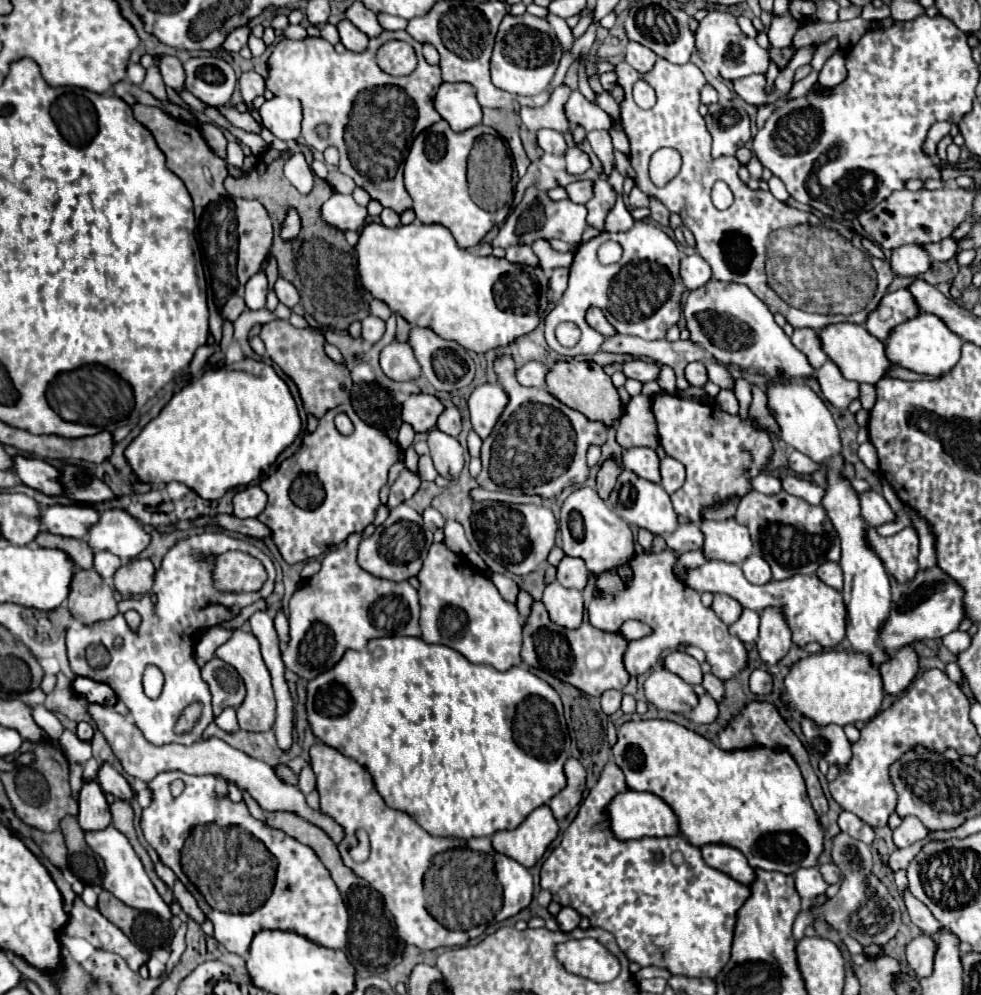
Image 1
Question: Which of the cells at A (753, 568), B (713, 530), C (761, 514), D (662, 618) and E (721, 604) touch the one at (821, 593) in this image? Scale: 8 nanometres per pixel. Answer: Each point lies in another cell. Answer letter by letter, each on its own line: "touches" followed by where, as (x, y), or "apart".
A: touches (748, 579)
B: touches (724, 561)
C: touches (793, 575)
D: touches (692, 587)
E: touches (731, 597)

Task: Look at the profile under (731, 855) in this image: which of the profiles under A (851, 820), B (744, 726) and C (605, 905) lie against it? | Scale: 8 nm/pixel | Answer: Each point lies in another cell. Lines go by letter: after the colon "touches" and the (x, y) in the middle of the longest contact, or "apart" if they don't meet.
A: apart
B: apart
C: touches (721, 871)

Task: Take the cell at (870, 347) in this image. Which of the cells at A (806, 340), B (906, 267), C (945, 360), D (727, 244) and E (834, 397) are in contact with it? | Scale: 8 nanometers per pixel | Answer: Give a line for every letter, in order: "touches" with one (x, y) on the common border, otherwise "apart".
A: touches (820, 345)
B: apart
C: touches (886, 354)
D: touches (840, 322)
E: touches (842, 373)

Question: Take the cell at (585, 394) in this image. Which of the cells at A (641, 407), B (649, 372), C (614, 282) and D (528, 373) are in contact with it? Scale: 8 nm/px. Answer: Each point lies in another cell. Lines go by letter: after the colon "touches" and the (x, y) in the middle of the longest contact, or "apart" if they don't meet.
A: touches (620, 418)
B: touches (606, 372)
C: touches (572, 357)
D: touches (546, 376)

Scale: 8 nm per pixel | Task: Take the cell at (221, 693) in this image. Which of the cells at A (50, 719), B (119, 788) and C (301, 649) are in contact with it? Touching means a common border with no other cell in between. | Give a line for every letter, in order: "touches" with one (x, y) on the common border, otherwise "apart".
A: apart
B: apart
C: apart

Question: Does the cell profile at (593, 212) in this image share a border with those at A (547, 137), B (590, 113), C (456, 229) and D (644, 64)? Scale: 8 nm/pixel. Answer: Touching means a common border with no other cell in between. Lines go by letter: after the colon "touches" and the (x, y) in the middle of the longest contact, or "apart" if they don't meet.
A: apart
B: apart
C: apart
D: apart

